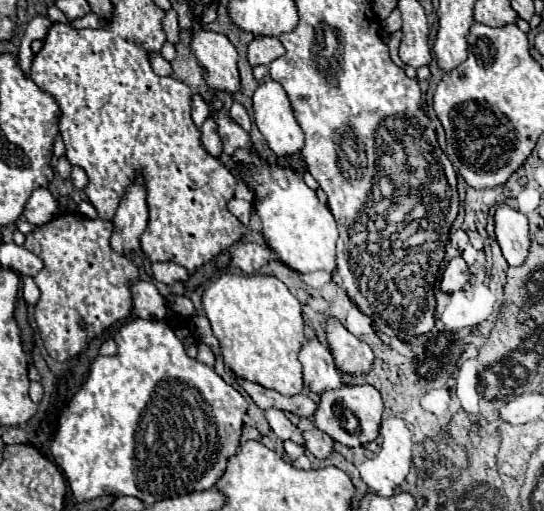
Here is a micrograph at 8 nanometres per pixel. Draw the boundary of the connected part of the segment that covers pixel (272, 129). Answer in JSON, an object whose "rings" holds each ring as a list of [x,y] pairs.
{"rings":[[[266,78],[254,92],[254,120],[270,150],[276,156],[298,154],[304,144],[304,134],[294,118],[294,110],[286,92],[278,82]]]}

